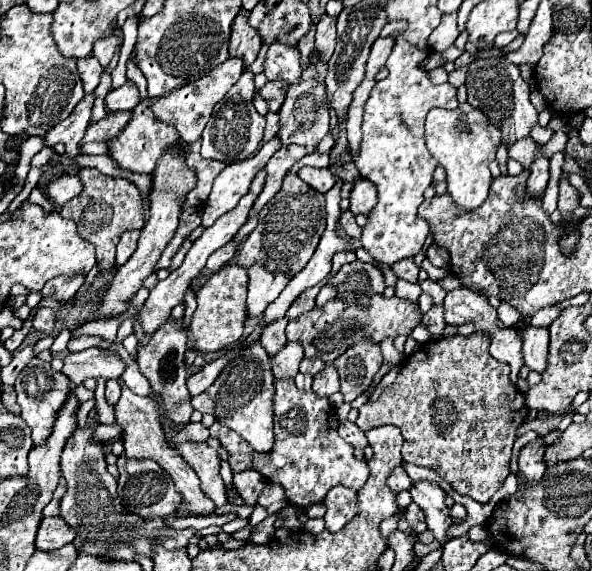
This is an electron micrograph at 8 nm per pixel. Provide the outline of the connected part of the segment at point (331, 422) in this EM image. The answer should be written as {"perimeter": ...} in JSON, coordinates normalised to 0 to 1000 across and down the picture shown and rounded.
{"perimeter":[[[466,664],[466,692],[463,692],[463,765],[466,765],[466,772],[463,772],[459,790],[453,793],[427,792],[422,779],[402,758],[389,755],[385,748],[378,748],[372,741],[361,741],[355,748],[355,762],[365,765],[372,772],[372,779],[382,786],[385,811],[395,828],[409,828],[416,821],[439,825],[439,832],[446,832],[446,839],[453,839],[456,846],[466,846],[480,856],[486,881],[497,888],[524,888],[530,881],[547,877],[547,867],[568,849],[581,849],[581,853],[605,860],[622,839],[622,814],[611,804],[601,804],[595,797],[598,783],[588,779],[571,762],[571,734],[568,734],[564,713],[557,709],[554,695],[537,695],[530,685],[503,681],[497,674],[497,664]]]}

